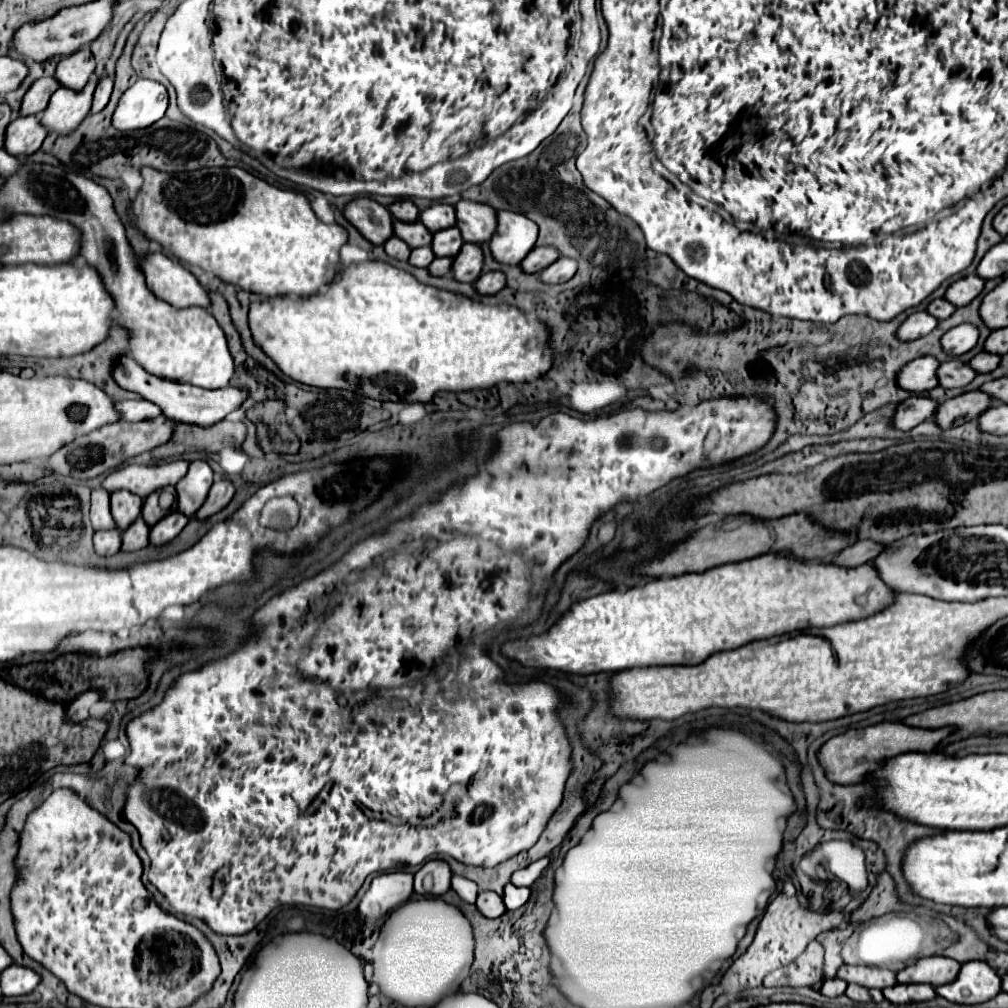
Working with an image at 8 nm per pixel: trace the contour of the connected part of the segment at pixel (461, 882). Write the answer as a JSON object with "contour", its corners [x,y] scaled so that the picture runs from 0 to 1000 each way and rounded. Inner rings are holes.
{"contour":[[[449,868],[449,872],[447,872],[447,882],[449,882],[459,894],[463,894],[463,896],[471,896],[473,886],[475,886],[475,882],[473,882],[471,876],[467,876],[465,872],[459,872],[459,870],[455,870],[455,868]]]}

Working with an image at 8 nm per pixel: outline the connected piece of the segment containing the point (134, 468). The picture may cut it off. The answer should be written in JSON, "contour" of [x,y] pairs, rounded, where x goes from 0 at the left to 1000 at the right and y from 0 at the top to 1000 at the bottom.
{"contour":[[[166,457],[158,461],[138,461],[130,459],[124,461],[112,469],[108,469],[102,477],[102,483],[106,487],[116,485],[128,485],[130,489],[136,489],[138,493],[146,493],[150,487],[164,483],[164,481],[176,481],[176,477],[186,469],[188,457]]]}

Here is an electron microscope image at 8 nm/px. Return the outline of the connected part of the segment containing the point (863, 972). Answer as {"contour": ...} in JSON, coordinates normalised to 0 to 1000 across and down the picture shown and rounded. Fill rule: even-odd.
{"contour":[[[836,957],[830,963],[830,969],[840,975],[850,975],[860,981],[878,981],[890,977],[888,963],[882,961],[870,961],[870,959],[844,959]]]}

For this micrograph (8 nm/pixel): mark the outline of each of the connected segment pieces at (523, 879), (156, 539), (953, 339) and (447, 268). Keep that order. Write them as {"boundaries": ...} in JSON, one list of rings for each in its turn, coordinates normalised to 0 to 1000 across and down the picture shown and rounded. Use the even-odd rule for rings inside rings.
{"boundaries":[[[[539,850],[539,852],[535,852],[535,854],[527,856],[525,860],[511,864],[509,870],[507,870],[507,876],[513,878],[513,880],[517,880],[517,878],[525,880],[525,878],[527,878],[527,876],[529,876],[537,866],[539,866],[539,862],[541,862],[543,858],[545,858],[545,850]]],[[[170,507],[168,511],[164,511],[156,521],[150,523],[150,531],[148,531],[148,537],[152,541],[162,541],[170,535],[174,535],[180,525],[186,521],[186,513],[180,509],[180,507]]],[[[955,320],[955,322],[939,328],[939,334],[934,336],[934,342],[941,352],[951,354],[951,352],[963,348],[969,342],[969,336],[971,336],[971,324],[967,324],[963,320]]],[[[434,255],[426,263],[426,269],[428,269],[428,273],[445,273],[447,271],[447,261],[449,261],[447,255]]]]}

